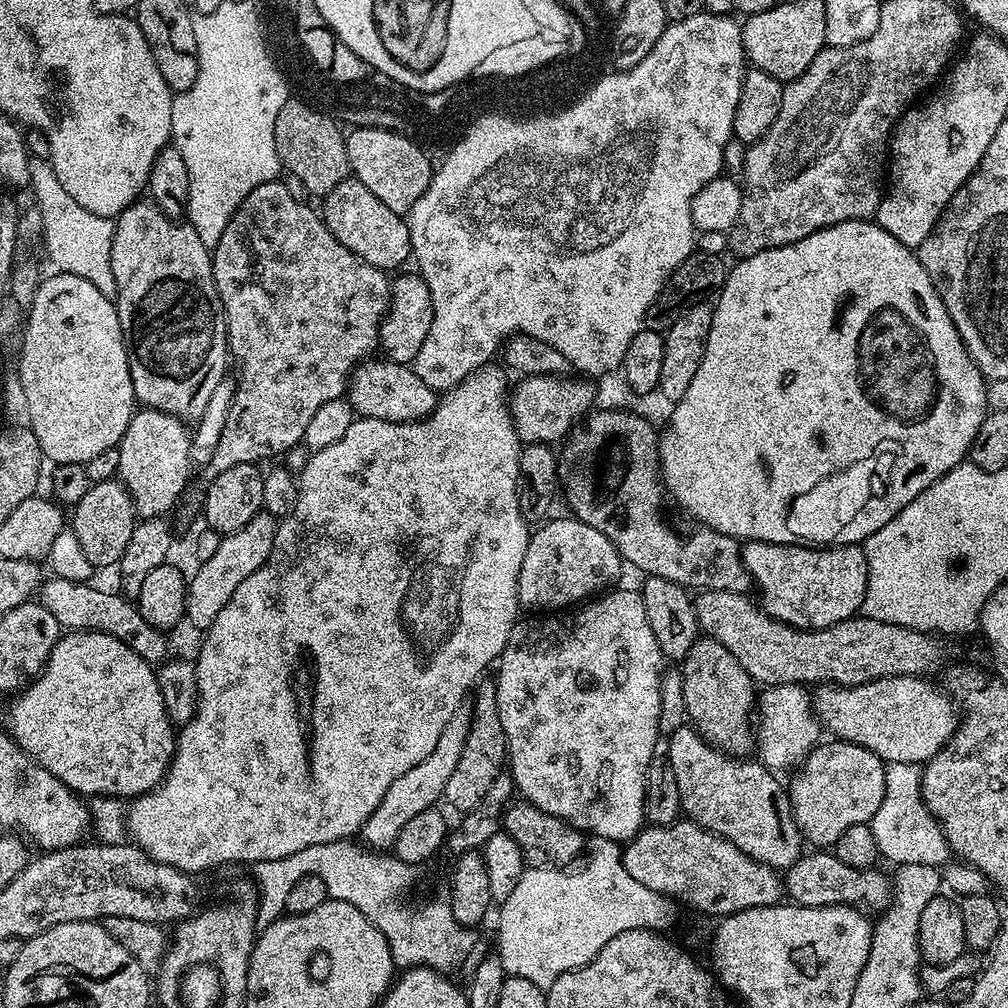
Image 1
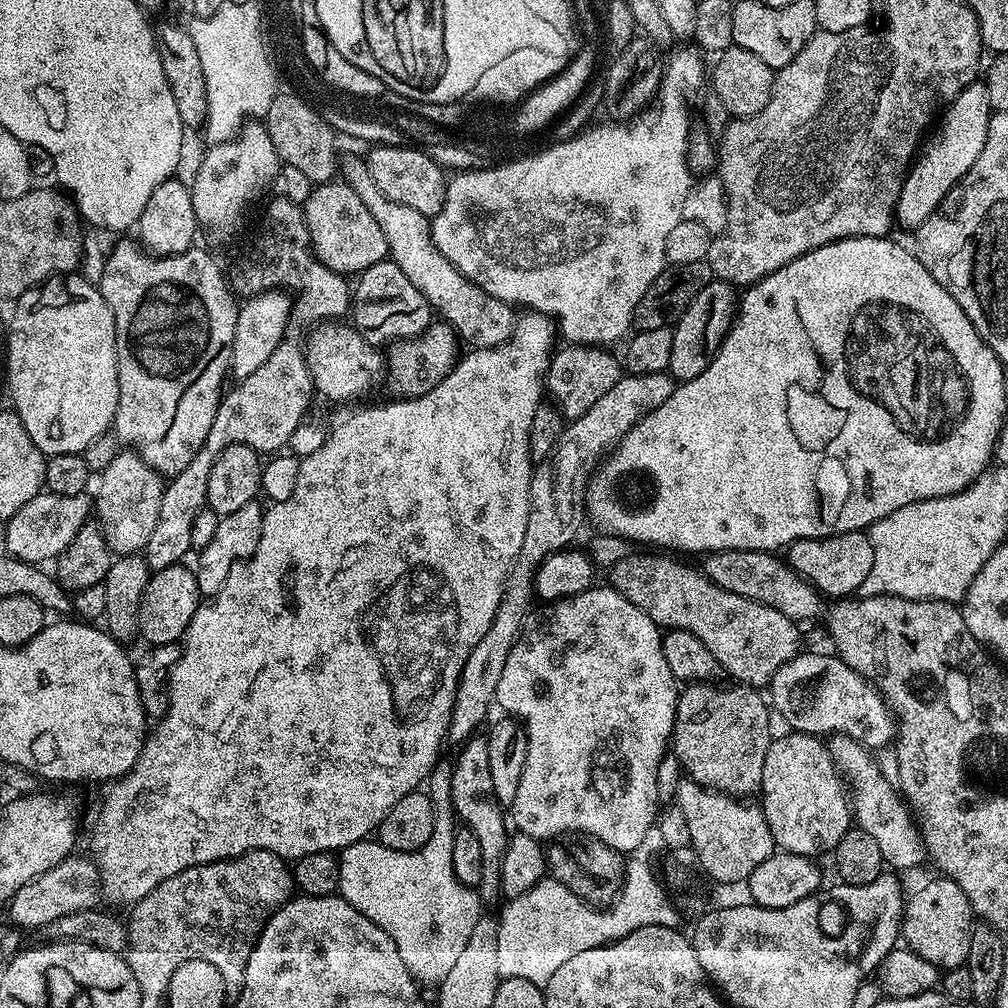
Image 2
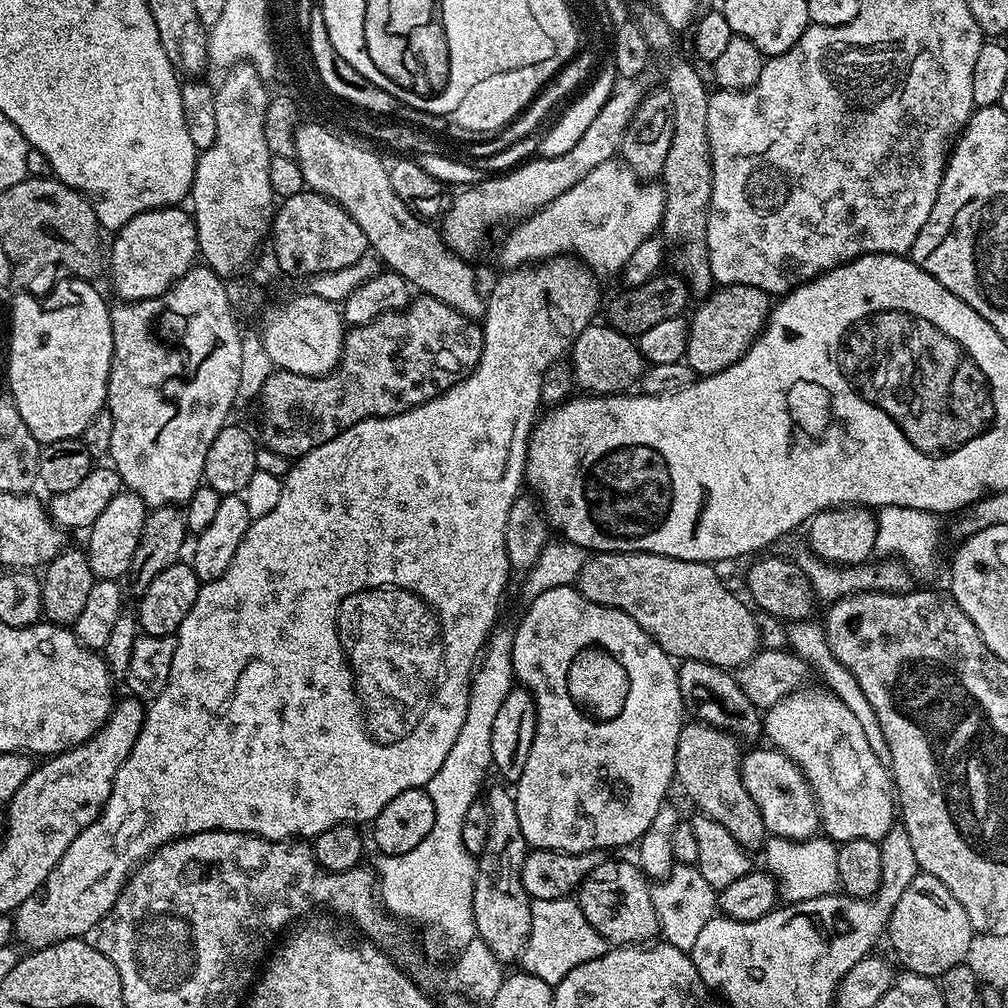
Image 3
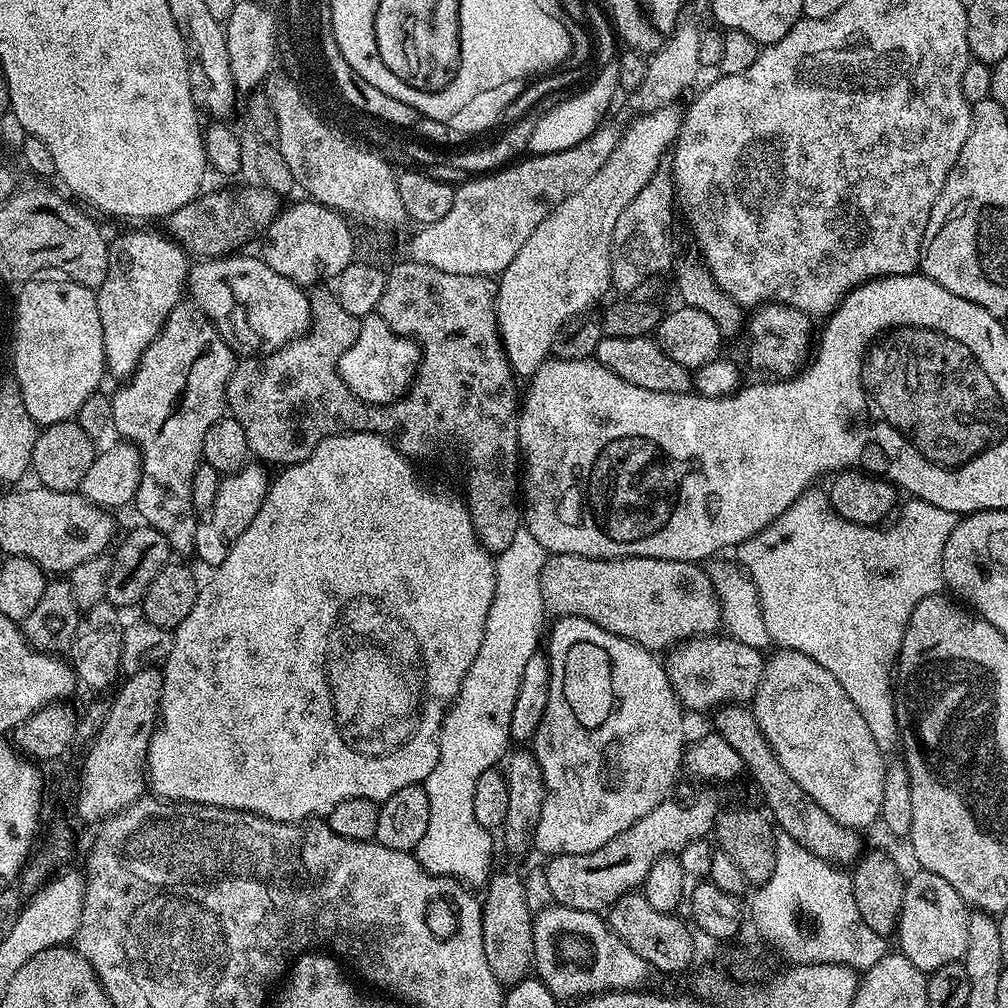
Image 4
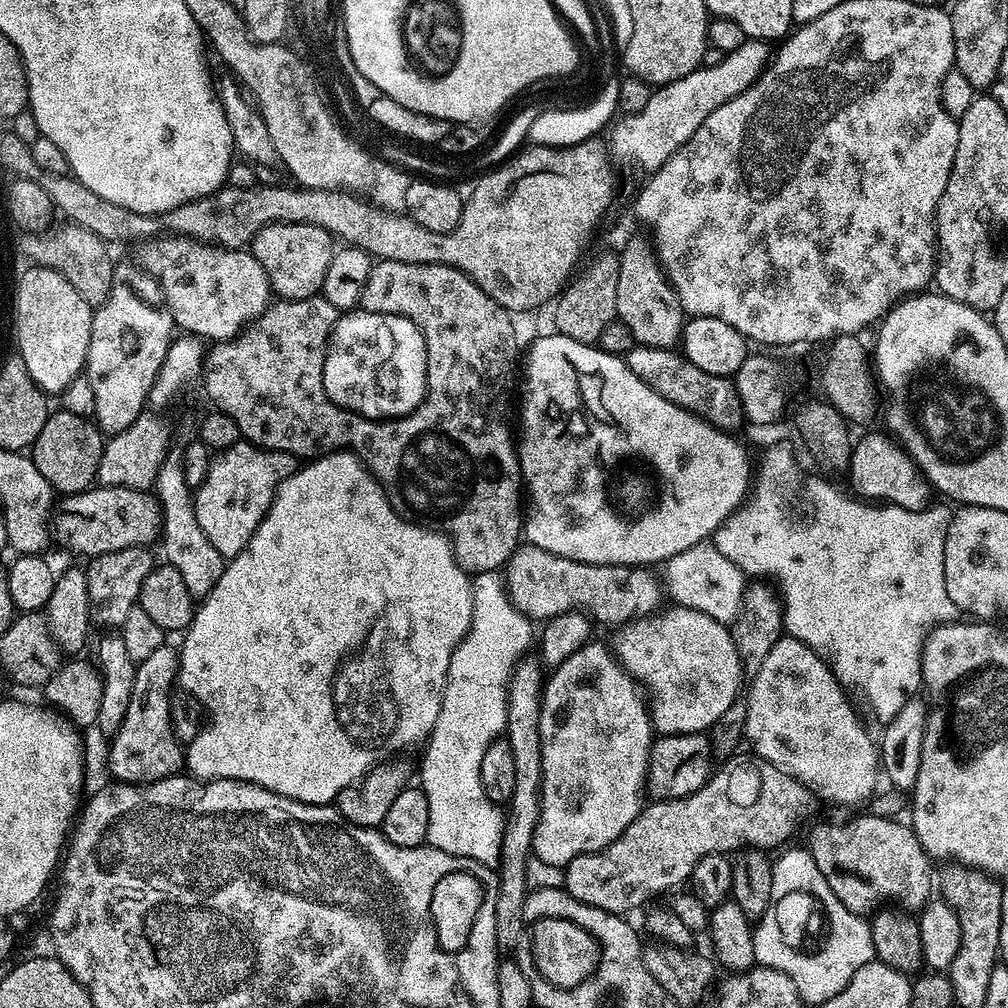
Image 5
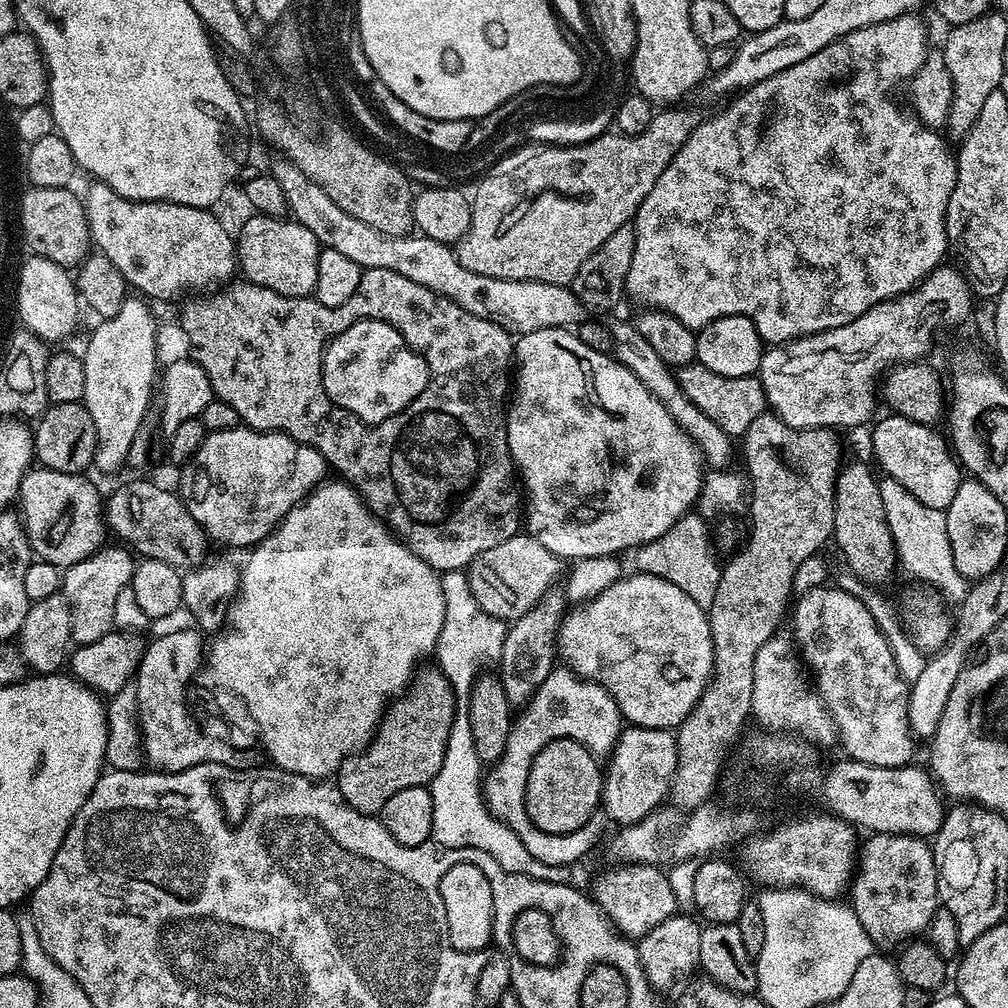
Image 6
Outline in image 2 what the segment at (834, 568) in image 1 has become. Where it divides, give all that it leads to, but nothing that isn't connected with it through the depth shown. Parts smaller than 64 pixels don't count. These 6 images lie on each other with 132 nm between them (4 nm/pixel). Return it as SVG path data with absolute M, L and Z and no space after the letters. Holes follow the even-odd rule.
M867 531L823 536L821 540L795 540L786 549L786 563L821 597L848 598L859 593L862 582L866 582L866 574L874 566L874 546Z

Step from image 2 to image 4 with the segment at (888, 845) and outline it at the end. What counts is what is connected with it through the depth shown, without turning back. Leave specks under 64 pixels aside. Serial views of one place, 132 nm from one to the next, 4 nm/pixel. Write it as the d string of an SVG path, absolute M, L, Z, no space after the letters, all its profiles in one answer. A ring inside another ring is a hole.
M781 649L777 653L767 659L764 665L762 682L759 684L759 688L752 699L753 712L755 717L758 718L758 724L762 728L763 734L766 735L766 740L770 742L771 749L774 750L775 756L782 763L782 768L794 778L796 784L802 786L803 792L814 798L822 807L822 810L829 814L835 822L853 830L861 830L860 828L864 828L872 822L874 824L879 819L881 810L882 786L884 785L885 774L887 772L886 763L884 764L886 758L878 746L876 746L874 737L872 737L868 725L861 716L860 710L850 700L850 696L839 685L838 680L824 666L818 665L818 662L814 662L812 658L808 658L800 651Z

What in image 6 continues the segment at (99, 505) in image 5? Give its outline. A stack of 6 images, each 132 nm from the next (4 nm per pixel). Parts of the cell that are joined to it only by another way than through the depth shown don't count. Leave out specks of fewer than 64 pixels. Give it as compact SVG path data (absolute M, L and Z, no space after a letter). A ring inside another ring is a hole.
M132 480L114 489L109 500L107 497L103 505L104 518L107 531L111 535L113 532L120 539L117 541L131 549L137 557L187 570L205 563L210 541L186 510L183 499L173 489L172 492L148 480Z

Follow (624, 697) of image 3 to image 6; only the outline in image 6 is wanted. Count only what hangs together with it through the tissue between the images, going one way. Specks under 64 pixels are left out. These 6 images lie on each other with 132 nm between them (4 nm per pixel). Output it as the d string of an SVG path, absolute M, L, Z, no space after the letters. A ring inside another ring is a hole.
M557 666L552 673L538 686L532 699L523 705L522 711L513 719L510 738L506 742L506 750L497 764L487 769L482 780L484 800L495 816L518 838L522 838L522 846L538 858L538 862L546 862L546 866L576 866L579 860L595 846L604 832L606 820L603 815L595 814L580 829L568 835L546 833L534 826L526 810L526 786L530 777L531 764L551 740L574 739L583 742L590 740L608 740L614 742L622 731L622 717L614 698L605 688L593 680L582 680L571 668Z

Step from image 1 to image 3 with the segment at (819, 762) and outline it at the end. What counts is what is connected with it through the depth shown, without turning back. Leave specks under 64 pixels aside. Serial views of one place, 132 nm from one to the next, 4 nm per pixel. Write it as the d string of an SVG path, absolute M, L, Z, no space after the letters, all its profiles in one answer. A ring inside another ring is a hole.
M765 747L745 751L740 761L742 782L762 814L765 833L787 840L813 839L822 828L820 810L803 770L776 747Z

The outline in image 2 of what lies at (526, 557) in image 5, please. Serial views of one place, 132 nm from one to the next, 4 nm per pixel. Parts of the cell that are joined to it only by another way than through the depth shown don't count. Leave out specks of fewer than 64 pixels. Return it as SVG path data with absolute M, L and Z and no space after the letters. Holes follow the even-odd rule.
M633 554L627 556L625 560L620 560L610 570L611 587L616 588L638 610L642 610L655 622L661 629L671 630L681 628L694 638L698 638L706 645L706 650L714 654L714 658L720 664L725 673L729 672L733 676L733 681L741 685L757 690L771 685L774 674L784 664L791 662L795 656L799 656L802 651L800 645L800 632L797 621L786 618L778 610L766 606L762 602L754 602L750 598L742 598L730 590L722 590L714 581L709 580L699 567L691 568L688 564L679 564L676 560L671 560L671 555L656 554L660 556L639 556Z

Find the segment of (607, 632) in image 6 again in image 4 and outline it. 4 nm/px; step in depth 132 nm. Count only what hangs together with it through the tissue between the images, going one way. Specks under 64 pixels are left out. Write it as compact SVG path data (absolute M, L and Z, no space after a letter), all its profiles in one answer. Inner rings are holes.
M728 634L698 636L694 640L686 640L671 649L666 656L672 689L680 700L681 709L689 713L751 701L762 682L765 663L766 656L763 651L755 649L754 646L743 645Z

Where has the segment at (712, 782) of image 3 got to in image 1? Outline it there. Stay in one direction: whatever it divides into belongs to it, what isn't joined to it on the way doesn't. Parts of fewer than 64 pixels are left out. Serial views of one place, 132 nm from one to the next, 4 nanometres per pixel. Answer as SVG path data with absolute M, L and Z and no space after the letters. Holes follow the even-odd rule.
M701 635L696 641L696 645L692 647L690 655L683 661L682 671L684 674L684 698L685 698L685 717L687 723L691 727L695 728L696 733L698 733L707 744L712 745L718 751L723 752L733 758L744 758L749 754L748 751L753 751L754 748L754 709L758 704L758 688L757 685L750 678L750 674L746 674L746 670L742 670L742 666L738 662L738 658L734 658L730 654L730 650L726 650L721 643L710 638L709 636Z

